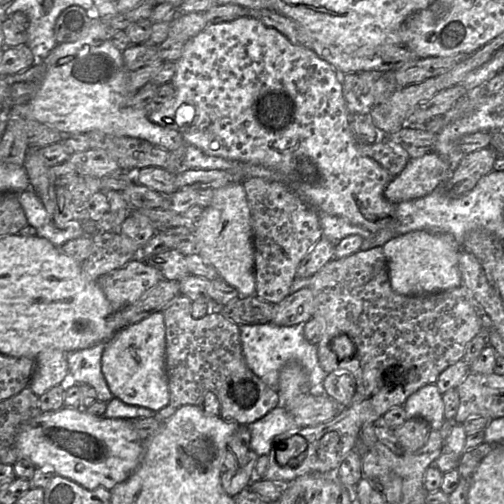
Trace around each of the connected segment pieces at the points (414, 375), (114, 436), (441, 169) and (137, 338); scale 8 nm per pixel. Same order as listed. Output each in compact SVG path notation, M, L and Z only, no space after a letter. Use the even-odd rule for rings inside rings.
M381 247L331 260L311 277L309 288L315 301L313 318L323 326L323 334L317 345L319 363L327 374L351 373L356 388L351 403L347 407L341 407L333 419L317 426L292 429L274 438L267 455L268 467L262 479L277 483L290 483L308 473L334 474L347 453L356 450L360 431L365 424L377 420L395 406L402 406L421 387L435 384L442 371L463 359L467 344L482 327L462 287L420 296L405 296L393 291ZM340 334L349 336L356 346L355 355L349 359L338 358L331 349L332 339ZM328 432L338 434L339 449L335 457L320 460L317 456L319 440Z
M62 407L59 410L39 413L36 417L26 422L19 430L16 436L15 446L20 459L30 460L36 468L49 470L53 475L68 478L86 489L93 490L99 486L105 487L108 490L113 489L118 483L125 481L138 467L144 450L144 440L142 440L132 425L131 421L127 419L114 419L114 418L97 418L88 414L84 408L68 408Z
M434 152L409 159L404 169L394 176L384 190L392 204L418 199L431 193L451 177L447 160Z
M162 312L115 333L102 356L102 372L115 398L158 412L170 403L166 374L166 326Z

